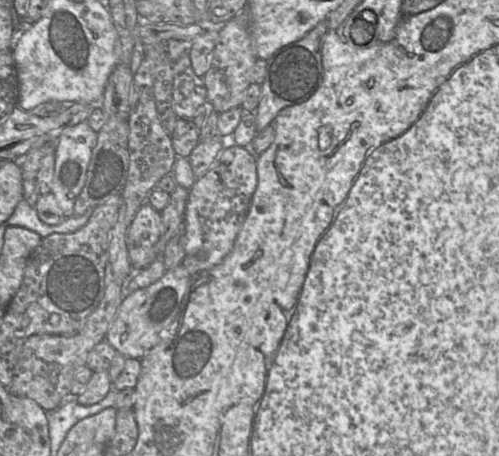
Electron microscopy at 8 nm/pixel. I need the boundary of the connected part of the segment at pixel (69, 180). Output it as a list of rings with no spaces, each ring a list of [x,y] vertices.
[[[87,121],[65,129],[54,144],[55,167],[51,192],[67,218],[73,216],[75,200],[83,189],[92,150],[97,142],[97,133]]]

